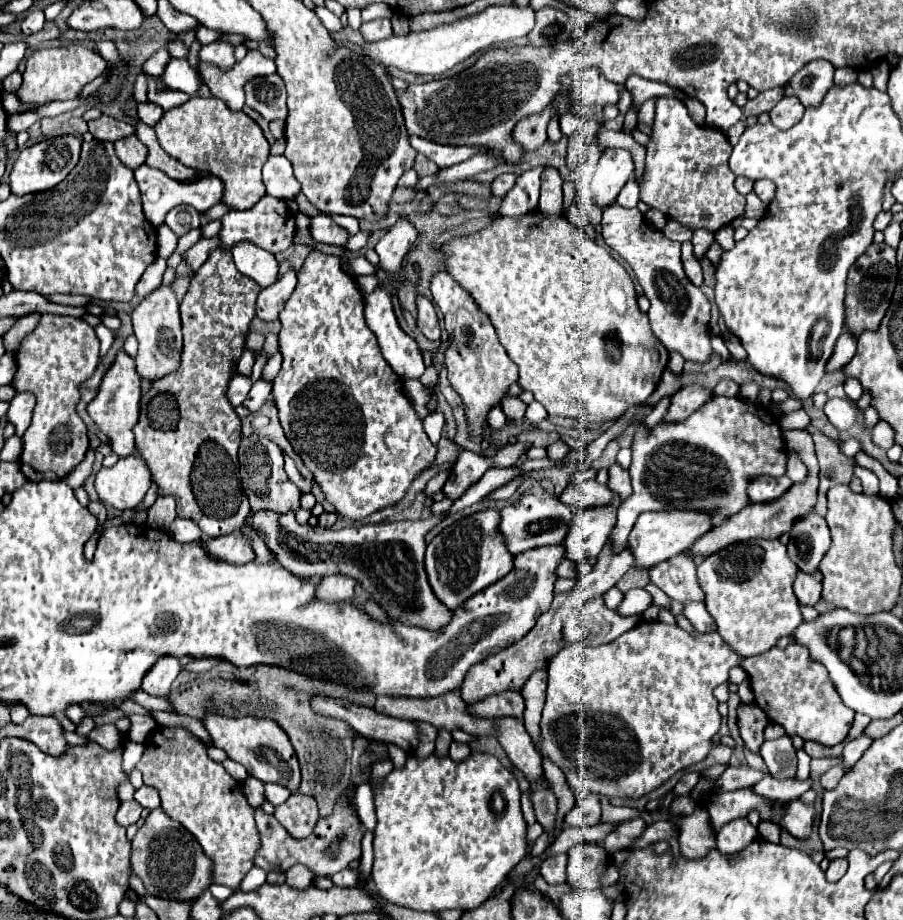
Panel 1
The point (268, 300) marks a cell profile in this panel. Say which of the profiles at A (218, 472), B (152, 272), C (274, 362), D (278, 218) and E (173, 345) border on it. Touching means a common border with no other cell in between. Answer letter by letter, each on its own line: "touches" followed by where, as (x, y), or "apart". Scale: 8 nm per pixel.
A: touches (256, 302)
B: apart
C: apart
D: apart
E: apart

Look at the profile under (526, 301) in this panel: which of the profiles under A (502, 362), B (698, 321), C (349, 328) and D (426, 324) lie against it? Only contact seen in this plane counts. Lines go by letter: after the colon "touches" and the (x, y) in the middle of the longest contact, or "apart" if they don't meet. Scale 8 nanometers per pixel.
A: touches (489, 320)
B: touches (655, 335)
C: apart
D: apart

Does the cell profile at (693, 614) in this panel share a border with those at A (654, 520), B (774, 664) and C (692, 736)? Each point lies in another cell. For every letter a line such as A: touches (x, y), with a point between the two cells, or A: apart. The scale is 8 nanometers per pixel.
A: apart
B: apart
C: touches (704, 631)

